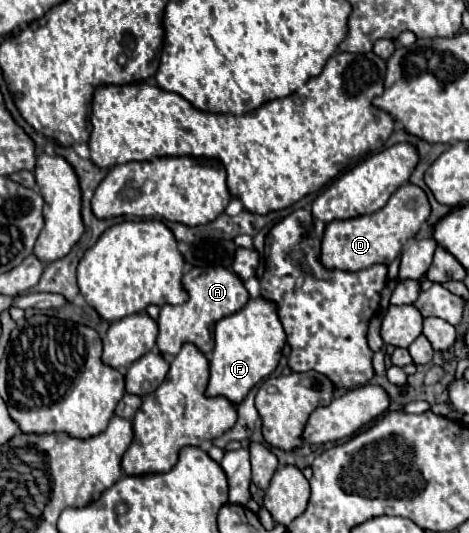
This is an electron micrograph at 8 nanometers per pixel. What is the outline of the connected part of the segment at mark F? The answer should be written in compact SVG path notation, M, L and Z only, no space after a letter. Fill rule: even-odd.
M263 298L249 300L239 312L225 316L215 326L215 348L209 356L211 376L205 396L207 398L223 396L233 406L239 406L251 392L251 388L257 386L257 382L269 378L275 372L283 346L285 346L285 330L277 318L275 304Z

